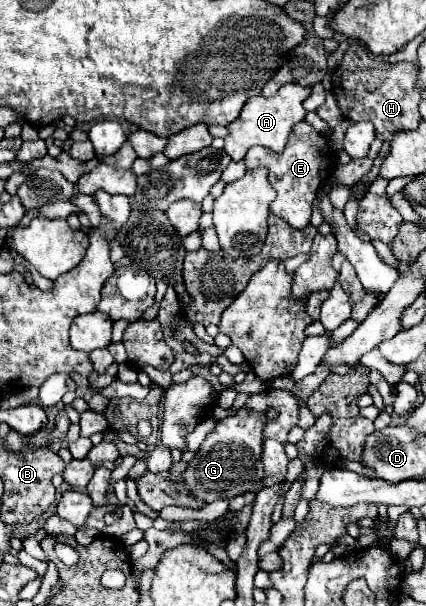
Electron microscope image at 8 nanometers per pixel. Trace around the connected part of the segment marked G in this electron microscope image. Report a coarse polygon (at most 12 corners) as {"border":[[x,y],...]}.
{"border":[[264,414],[218,422],[182,482],[206,502],[262,490]]}

